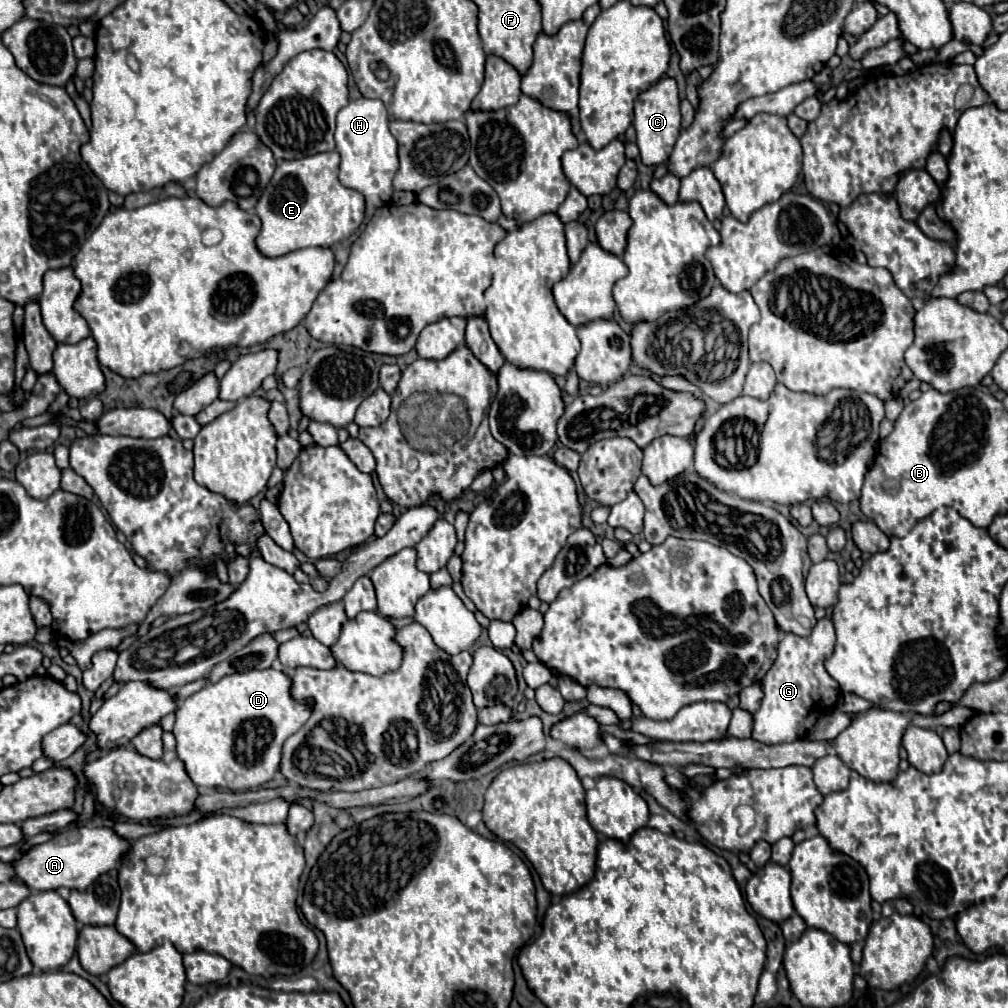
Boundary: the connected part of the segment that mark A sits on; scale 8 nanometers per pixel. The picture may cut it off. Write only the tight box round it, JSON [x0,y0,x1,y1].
[17,828,131,890]

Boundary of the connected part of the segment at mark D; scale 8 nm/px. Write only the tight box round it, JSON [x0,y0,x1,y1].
[175,668,311,792]

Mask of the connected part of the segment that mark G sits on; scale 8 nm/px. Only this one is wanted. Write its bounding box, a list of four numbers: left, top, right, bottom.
[751,618,841,744]

